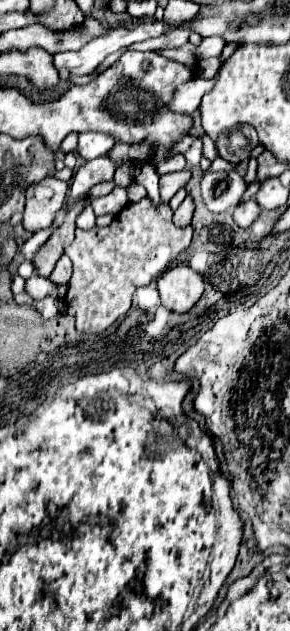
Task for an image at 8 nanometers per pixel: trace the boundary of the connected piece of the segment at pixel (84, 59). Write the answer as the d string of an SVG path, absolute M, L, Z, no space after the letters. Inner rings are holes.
M165 20L159 22L141 22L127 28L115 28L109 30L103 36L93 38L89 44L85 44L77 52L59 52L53 56L53 64L61 76L61 80L73 78L73 76L87 76L91 74L107 54L117 52L119 48L129 48L133 42L143 42L147 38L155 38L161 34L167 34L173 28L181 28L183 24L169 26Z

